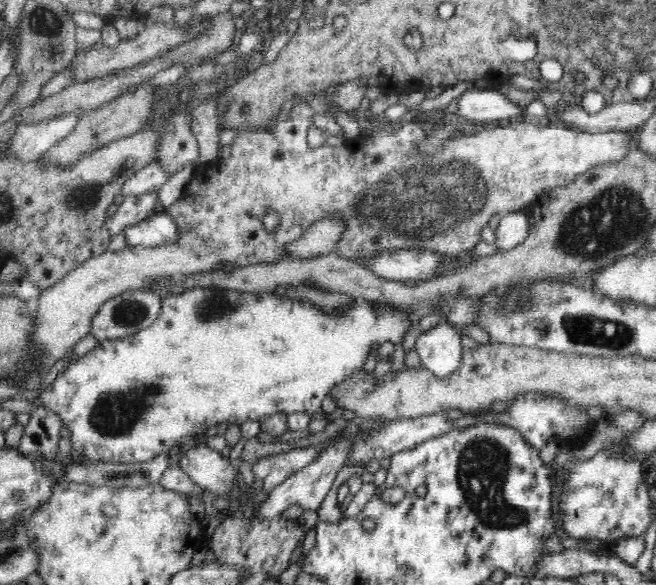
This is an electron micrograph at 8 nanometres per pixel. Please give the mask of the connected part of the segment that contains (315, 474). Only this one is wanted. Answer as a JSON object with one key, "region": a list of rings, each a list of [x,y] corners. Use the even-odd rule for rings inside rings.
{"region":[[[342,436],[338,440],[329,443],[320,456],[316,456],[306,466],[302,467],[298,472],[290,474],[284,482],[276,485],[268,494],[268,497],[260,504],[257,509],[252,510],[248,514],[256,519],[273,519],[281,516],[292,504],[300,504],[303,509],[317,510],[321,506],[321,502],[326,498],[328,490],[336,478],[338,471],[347,464],[347,458],[351,451],[351,438]]]}

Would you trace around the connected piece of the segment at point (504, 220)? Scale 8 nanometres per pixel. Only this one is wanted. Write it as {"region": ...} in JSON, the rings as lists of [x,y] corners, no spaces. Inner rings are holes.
{"region":[[[514,211],[512,214],[501,216],[498,221],[499,224],[495,230],[495,244],[499,253],[510,251],[526,241],[529,233],[527,213]]]}

